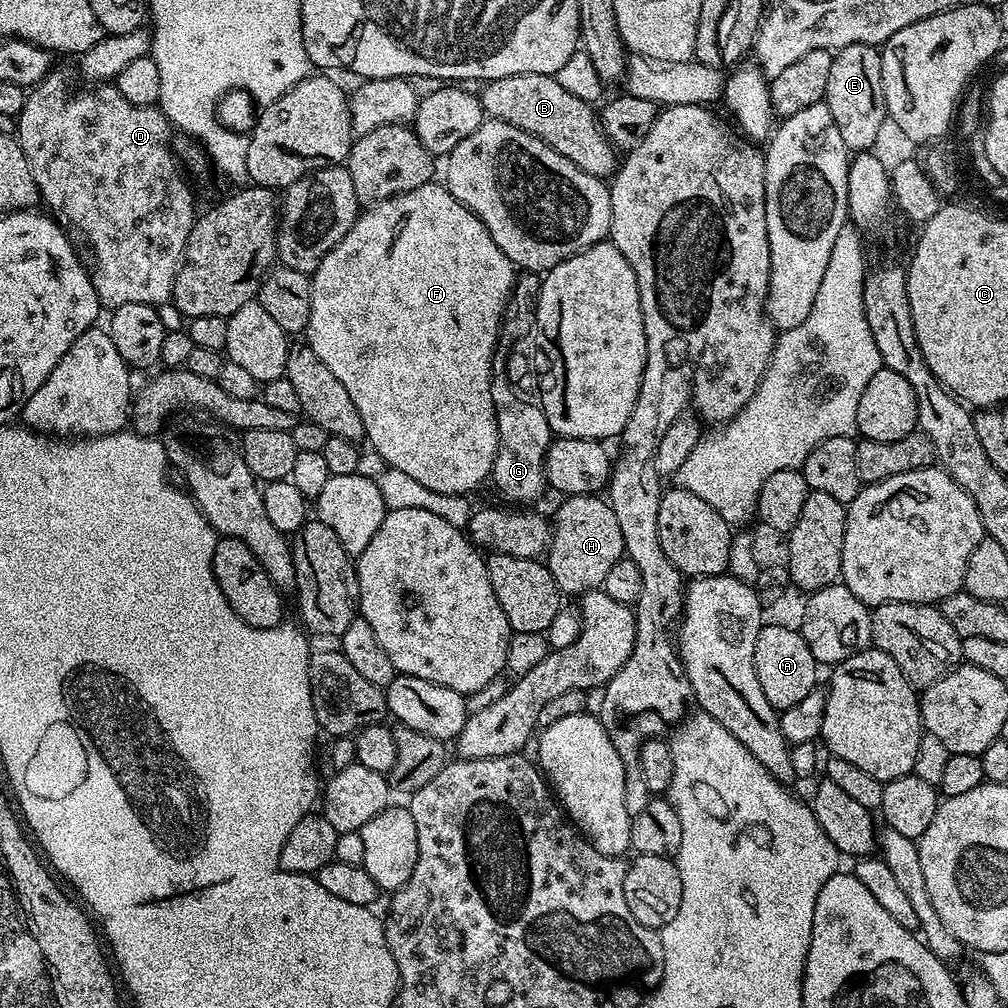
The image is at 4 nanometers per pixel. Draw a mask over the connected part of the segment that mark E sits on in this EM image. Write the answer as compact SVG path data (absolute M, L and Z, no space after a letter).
M873 45L846 46L833 55L823 103L828 105L830 114L834 114L838 134L842 134L842 142L846 142L849 153L866 152L877 147L876 139L886 125L886 109L882 90L882 62L879 51Z

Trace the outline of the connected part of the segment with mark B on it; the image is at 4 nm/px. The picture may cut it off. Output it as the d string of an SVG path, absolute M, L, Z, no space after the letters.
M533 72L514 74L487 81L481 88L484 89L479 89L478 92L480 105L491 119L510 122L510 126L518 126L518 130L526 130L532 136L537 136L539 140L558 150L558 154L570 158L574 166L586 170L586 174L608 178L615 173L618 152L601 130L593 105L562 90L555 76L543 76Z

